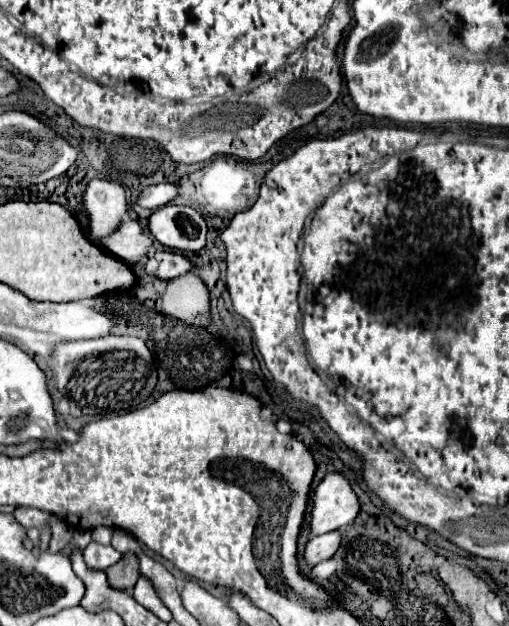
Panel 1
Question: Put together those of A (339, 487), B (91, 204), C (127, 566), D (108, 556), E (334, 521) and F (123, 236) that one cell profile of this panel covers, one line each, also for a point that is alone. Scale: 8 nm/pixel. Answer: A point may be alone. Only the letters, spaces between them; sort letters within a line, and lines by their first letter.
A E
B
C
D
F

